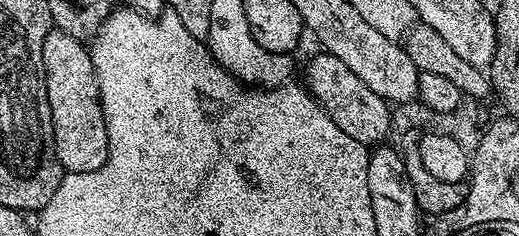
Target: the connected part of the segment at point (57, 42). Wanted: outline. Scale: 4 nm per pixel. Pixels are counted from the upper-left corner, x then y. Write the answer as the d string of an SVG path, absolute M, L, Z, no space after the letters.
M53 30L46 34L46 42L42 42L42 62L58 162L65 172L98 170L108 157L108 135L91 51L70 34Z

